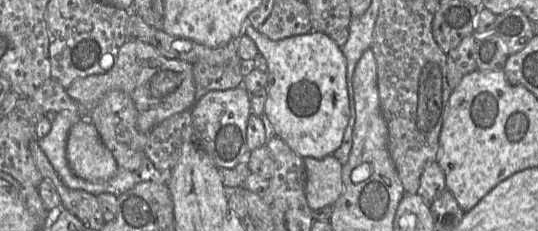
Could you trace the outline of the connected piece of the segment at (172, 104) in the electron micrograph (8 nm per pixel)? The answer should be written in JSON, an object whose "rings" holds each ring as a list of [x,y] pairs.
{"rings":[[[126,39],[119,49],[115,64],[108,72],[78,78],[66,92],[88,113],[112,90],[124,91],[131,97],[138,112],[137,128],[142,133],[149,133],[165,119],[191,110],[196,102],[193,64],[166,58],[149,43]]]}

